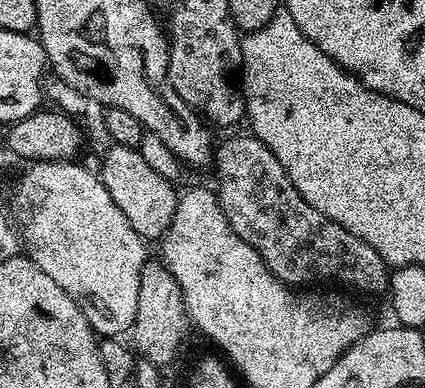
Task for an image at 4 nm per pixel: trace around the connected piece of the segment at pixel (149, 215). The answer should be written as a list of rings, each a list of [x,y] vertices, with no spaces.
[[[108,146],[103,155],[103,171],[101,178],[105,189],[109,189],[109,197],[121,213],[125,213],[125,221],[129,221],[131,228],[145,241],[162,240],[163,234],[175,216],[179,204],[179,195],[175,191],[176,184],[172,180],[153,173],[145,157],[134,147]]]

